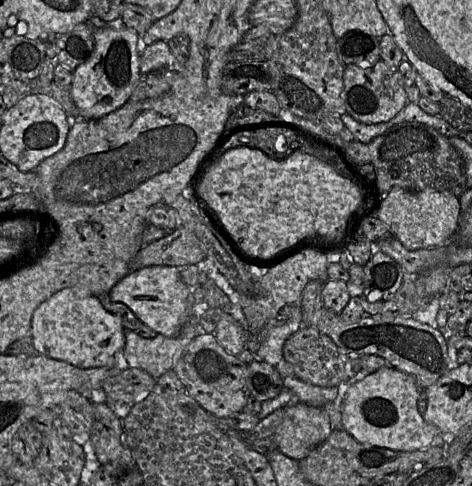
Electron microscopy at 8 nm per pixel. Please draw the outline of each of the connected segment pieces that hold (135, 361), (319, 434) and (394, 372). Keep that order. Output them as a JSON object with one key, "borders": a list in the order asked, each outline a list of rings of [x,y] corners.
{"borders":[[[[189,318],[182,332],[172,338],[157,334],[155,338],[147,339],[135,331],[125,330],[123,365],[144,370],[158,380],[175,368],[186,347],[198,334],[199,326],[193,318]]],[[[298,402],[284,408],[282,422],[274,434],[276,447],[287,457],[301,461],[306,458],[316,446],[324,442],[333,430],[331,429],[329,418],[322,407]]],[[[389,365],[350,385],[341,405],[342,429],[365,445],[393,451],[446,446],[449,436],[427,423],[418,409],[420,389],[415,379]]]]}

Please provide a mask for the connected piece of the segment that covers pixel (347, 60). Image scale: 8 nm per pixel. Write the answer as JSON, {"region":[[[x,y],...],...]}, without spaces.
{"region":[[[350,31],[337,40],[337,53],[344,65],[371,66],[381,60],[380,38]]]}

